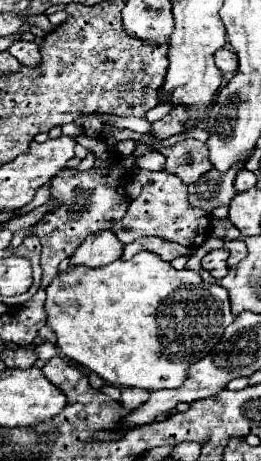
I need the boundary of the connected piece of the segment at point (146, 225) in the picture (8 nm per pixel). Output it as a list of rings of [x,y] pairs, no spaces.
[[[137,168],[135,176],[143,184],[143,192],[129,204],[129,210],[123,216],[123,220],[119,220],[119,224],[113,226],[119,240],[129,244],[141,236],[161,236],[161,238],[179,242],[187,248],[201,246],[209,236],[207,228],[209,228],[211,216],[199,208],[197,210],[191,208],[191,204],[187,202],[187,186],[183,186],[179,178],[167,174],[165,170],[153,172],[153,170]]]

